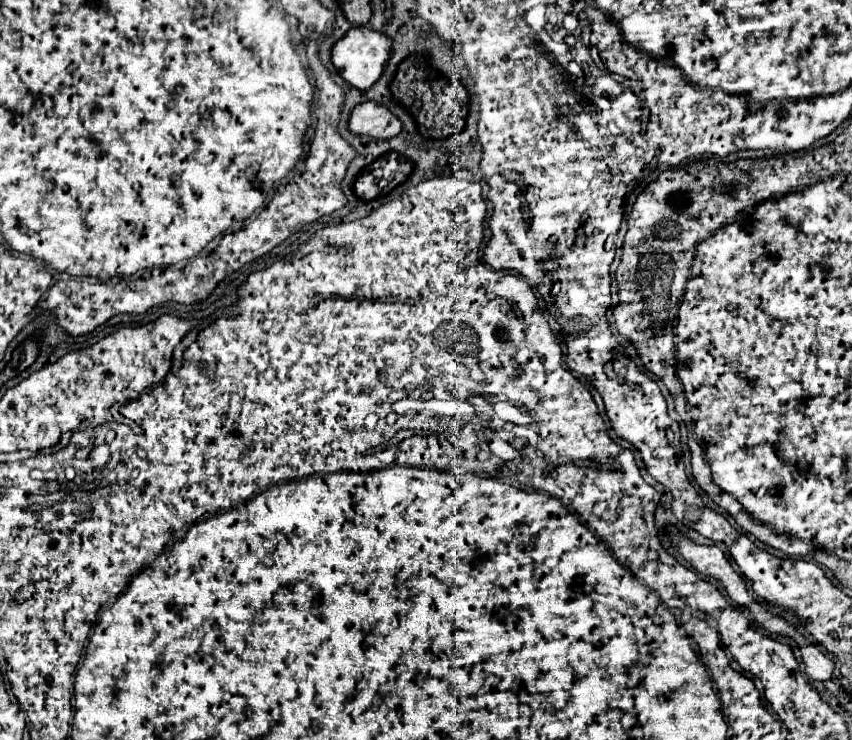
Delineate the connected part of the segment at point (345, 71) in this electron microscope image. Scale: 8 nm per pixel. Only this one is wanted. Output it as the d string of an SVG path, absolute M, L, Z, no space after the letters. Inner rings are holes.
M353 26L343 38L339 38L331 48L331 62L337 72L345 78L345 82L355 90L369 90L381 76L385 62L389 60L389 38L385 34L377 34L369 30L369 26Z

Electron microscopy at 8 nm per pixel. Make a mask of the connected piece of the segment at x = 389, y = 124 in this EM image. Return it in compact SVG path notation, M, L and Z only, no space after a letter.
M363 102L353 108L347 128L355 136L389 140L401 132L401 122L389 110L377 106L377 102Z

